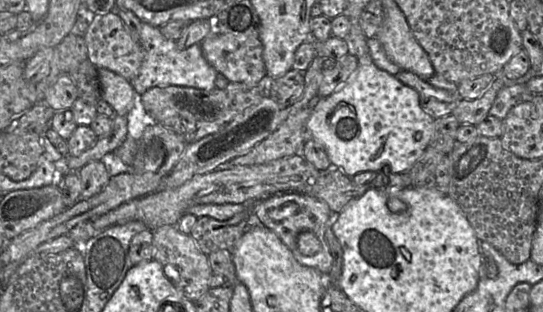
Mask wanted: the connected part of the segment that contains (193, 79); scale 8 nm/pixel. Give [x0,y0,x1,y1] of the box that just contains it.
[130,22,219,97]

